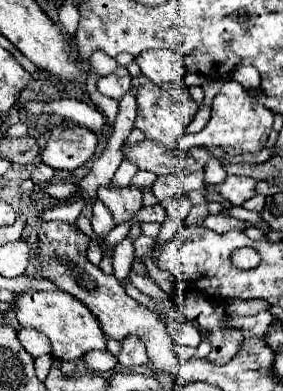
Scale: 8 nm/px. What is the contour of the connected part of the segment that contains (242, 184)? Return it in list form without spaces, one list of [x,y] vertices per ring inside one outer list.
[[[227,176],[227,180],[217,188],[217,192],[233,206],[241,206],[245,200],[255,196],[255,180],[245,176]]]

